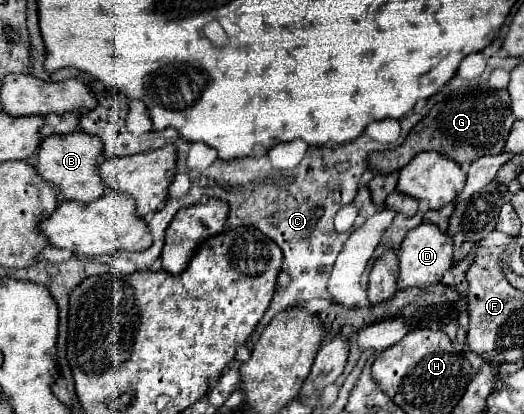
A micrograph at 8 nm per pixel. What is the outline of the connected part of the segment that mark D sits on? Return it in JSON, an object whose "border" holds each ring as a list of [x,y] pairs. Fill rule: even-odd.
{"border":[[[424,222],[420,226],[416,226],[414,230],[410,230],[410,234],[406,234],[398,258],[400,258],[400,278],[398,278],[398,288],[412,288],[412,286],[430,286],[434,282],[442,282],[442,276],[452,268],[454,264],[454,244],[452,238],[448,234],[444,234],[436,224],[432,222]]]}

